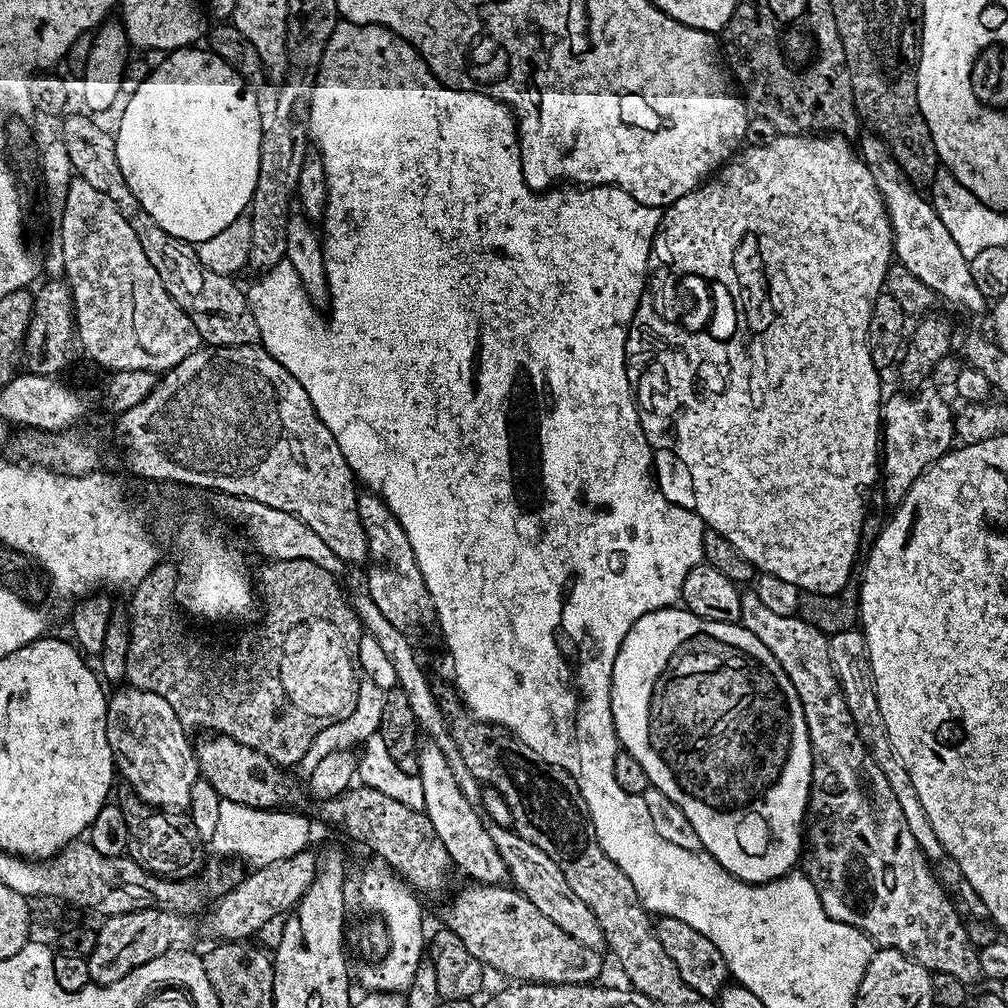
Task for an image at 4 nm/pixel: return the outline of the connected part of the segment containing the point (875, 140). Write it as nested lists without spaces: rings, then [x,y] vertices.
[[[868,130],[859,140],[858,151],[863,156],[870,174],[874,174],[874,184],[882,194],[888,220],[892,223],[895,259],[937,297],[945,296],[950,303],[957,304],[960,308],[969,308],[972,312],[982,311],[986,307],[986,301],[982,290],[974,286],[974,277],[970,275],[968,265],[969,259],[963,256],[957,243],[946,230],[942,218],[933,208],[931,199],[925,193],[923,196],[920,193],[923,191],[906,178],[902,166],[898,166],[898,162],[890,154],[890,146],[886,146],[881,136]]]

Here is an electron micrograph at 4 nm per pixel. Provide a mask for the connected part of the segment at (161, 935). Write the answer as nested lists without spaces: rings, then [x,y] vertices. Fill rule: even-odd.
[[[157,908],[134,910],[126,914],[109,916],[103,921],[104,925],[96,928],[96,941],[92,953],[88,955],[87,962],[90,966],[90,978],[96,986],[120,986],[124,984],[126,974],[134,972],[138,966],[158,958],[162,954],[173,951],[177,947],[176,940],[180,940],[188,932],[189,921],[176,912],[163,912]]]

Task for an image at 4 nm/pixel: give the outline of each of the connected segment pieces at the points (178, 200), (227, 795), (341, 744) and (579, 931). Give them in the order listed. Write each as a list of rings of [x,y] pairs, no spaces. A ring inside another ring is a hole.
[[[201,48],[169,51],[165,60],[149,71],[146,82],[123,101],[124,113],[120,125],[114,128],[118,166],[122,166],[122,178],[134,190],[134,198],[168,236],[193,246],[214,238],[230,222],[245,215],[258,178],[260,143],[266,127],[265,121],[260,121],[260,100],[248,89],[251,87],[244,77],[215,52]]]
[[[204,734],[200,741],[195,741],[194,751],[196,754],[196,766],[199,775],[214,786],[214,790],[220,795],[221,800],[238,802],[242,806],[251,808],[268,808],[276,810],[288,796],[288,776],[281,765],[276,764],[270,758],[266,758],[262,753],[256,752],[250,746],[242,746],[234,738],[219,734]]]
[[[367,634],[361,635],[360,638],[360,660],[361,671],[367,678],[360,681],[353,713],[340,722],[334,723],[333,726],[326,727],[318,734],[318,737],[314,738],[309,749],[306,750],[306,754],[302,756],[296,765],[296,771],[301,775],[301,779],[307,780],[310,774],[314,774],[315,767],[328,754],[355,749],[358,742],[362,742],[372,735],[364,744],[364,756],[362,752],[358,760],[359,783],[366,788],[382,790],[382,794],[390,794],[390,798],[398,798],[398,802],[402,802],[402,806],[423,809],[422,782],[419,776],[405,774],[394,763],[394,758],[390,758],[390,753],[386,750],[386,742],[382,742],[380,735],[376,734],[381,724],[384,693],[397,685],[394,666],[391,665],[390,658],[383,653],[382,646],[378,645],[377,640]],[[368,676],[371,680],[368,680]]]
[[[492,826],[488,833],[490,838],[494,838],[498,854],[502,854],[502,862],[506,862],[511,883],[517,892],[534,902],[534,906],[538,906],[538,910],[542,910],[542,914],[546,914],[546,918],[554,922],[554,926],[562,926],[562,930],[566,930],[570,938],[582,942],[582,946],[597,950],[605,947],[604,931],[598,918],[594,916],[594,910],[590,910],[586,902],[582,902],[582,898],[578,898],[578,894],[570,890],[570,882],[566,882],[566,874],[558,870],[554,858],[542,854],[542,850],[534,846],[534,842],[526,842],[526,838],[516,835],[515,831]]]

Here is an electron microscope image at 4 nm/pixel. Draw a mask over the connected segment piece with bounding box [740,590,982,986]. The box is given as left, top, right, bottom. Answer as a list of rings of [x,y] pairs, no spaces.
[[[755,590],[745,591],[742,595],[740,623],[746,630],[750,630],[750,634],[754,634],[754,638],[758,638],[758,642],[762,642],[762,646],[766,646],[766,650],[770,650],[770,654],[774,654],[774,658],[778,658],[782,670],[786,670],[802,702],[814,757],[802,868],[810,882],[814,882],[814,890],[818,890],[818,898],[826,914],[830,914],[830,918],[838,922],[846,922],[846,926],[854,926],[859,932],[864,932],[880,948],[900,950],[933,973],[954,974],[954,978],[958,978],[963,984],[975,985],[975,980],[980,980],[982,976],[977,945],[972,945],[972,940],[960,921],[961,913],[957,905],[954,900],[952,905],[947,890],[932,873],[933,865],[920,851],[918,842],[911,834],[902,806],[899,805],[886,774],[860,736],[853,705],[840,687],[840,679],[836,677],[836,670],[832,666],[832,655],[828,649],[829,637],[800,619],[799,615],[773,614]]]

